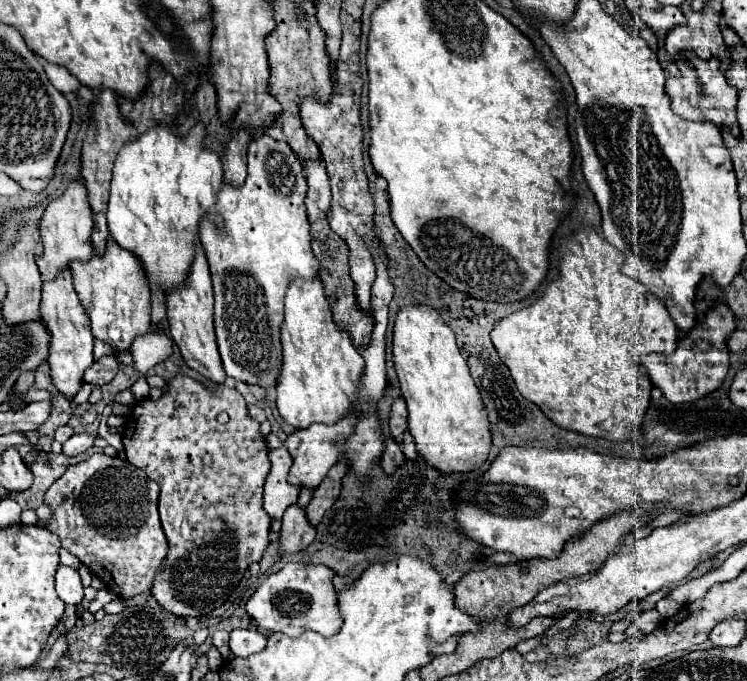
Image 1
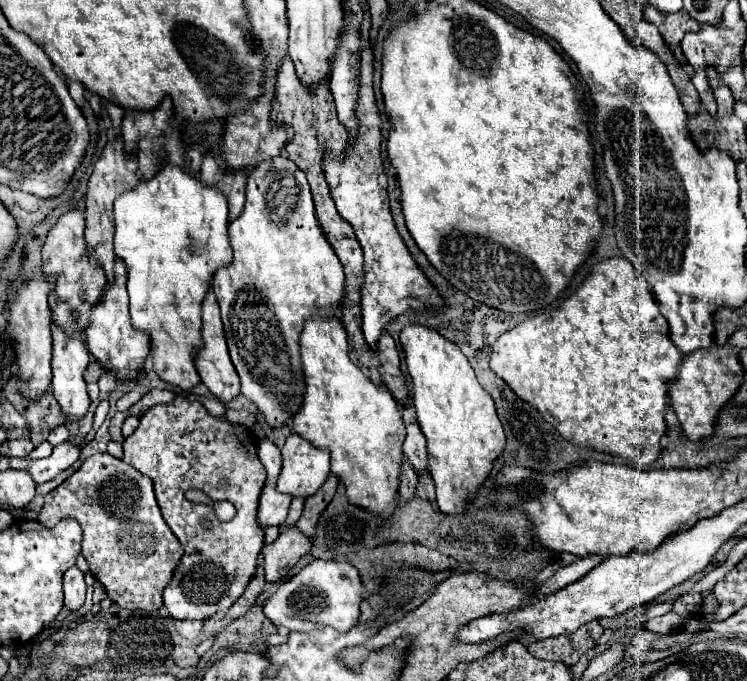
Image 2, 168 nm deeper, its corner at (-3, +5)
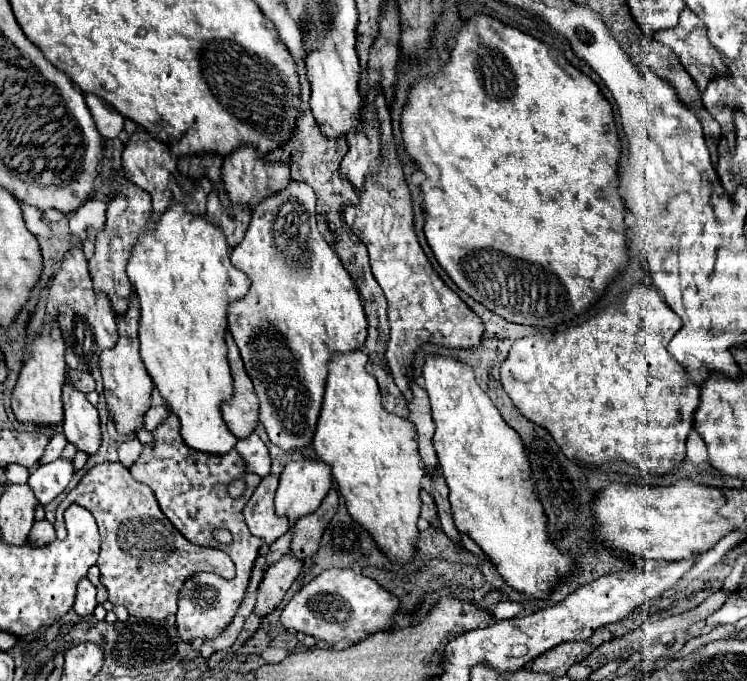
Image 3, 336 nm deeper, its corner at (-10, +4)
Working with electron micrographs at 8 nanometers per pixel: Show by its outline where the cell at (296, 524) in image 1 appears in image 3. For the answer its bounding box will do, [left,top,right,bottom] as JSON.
[255,553,303,617]

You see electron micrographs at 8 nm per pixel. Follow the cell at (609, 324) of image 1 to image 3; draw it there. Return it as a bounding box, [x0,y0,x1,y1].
[501,283,699,475]

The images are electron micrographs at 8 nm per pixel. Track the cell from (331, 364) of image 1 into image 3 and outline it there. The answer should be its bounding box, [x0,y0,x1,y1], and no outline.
[313,351,425,565]

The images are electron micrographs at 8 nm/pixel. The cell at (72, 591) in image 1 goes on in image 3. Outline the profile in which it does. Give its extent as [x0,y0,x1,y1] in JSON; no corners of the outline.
[73,579,97,617]

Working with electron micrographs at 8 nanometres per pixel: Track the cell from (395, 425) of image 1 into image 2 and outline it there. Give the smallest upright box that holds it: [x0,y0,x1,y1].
[404,424,428,472]

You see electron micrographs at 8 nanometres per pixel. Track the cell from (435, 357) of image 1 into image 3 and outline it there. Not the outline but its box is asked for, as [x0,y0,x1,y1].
[423,357,573,599]

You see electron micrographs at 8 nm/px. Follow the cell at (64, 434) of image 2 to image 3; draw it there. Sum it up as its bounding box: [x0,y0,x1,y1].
[41,433,67,463]

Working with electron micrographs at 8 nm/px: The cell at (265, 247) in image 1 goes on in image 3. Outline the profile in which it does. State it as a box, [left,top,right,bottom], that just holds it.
[229,181,367,451]

